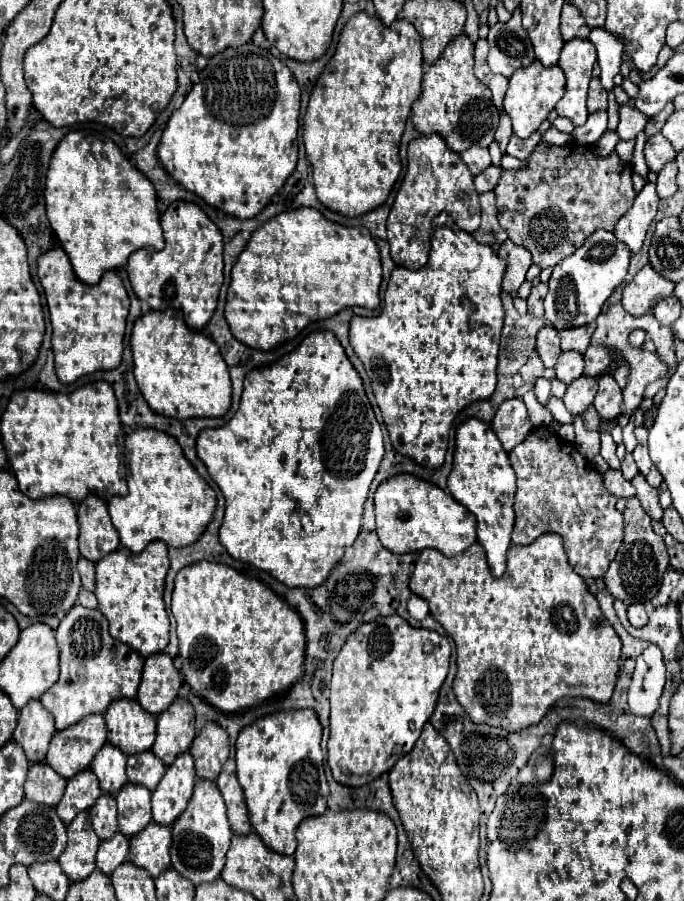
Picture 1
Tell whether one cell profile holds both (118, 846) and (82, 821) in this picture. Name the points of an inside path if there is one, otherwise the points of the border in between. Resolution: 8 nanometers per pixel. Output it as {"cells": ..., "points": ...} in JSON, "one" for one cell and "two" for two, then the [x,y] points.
{"cells":"two","points":[[97,869],[95,859],[101,841]]}

